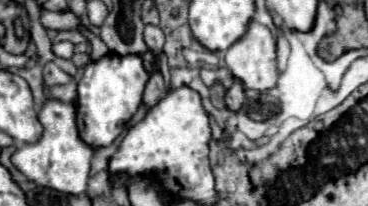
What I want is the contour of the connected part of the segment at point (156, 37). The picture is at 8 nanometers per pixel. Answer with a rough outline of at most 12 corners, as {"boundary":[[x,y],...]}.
{"boundary":[[145,25],[145,43],[155,57],[163,53],[165,35]]}

